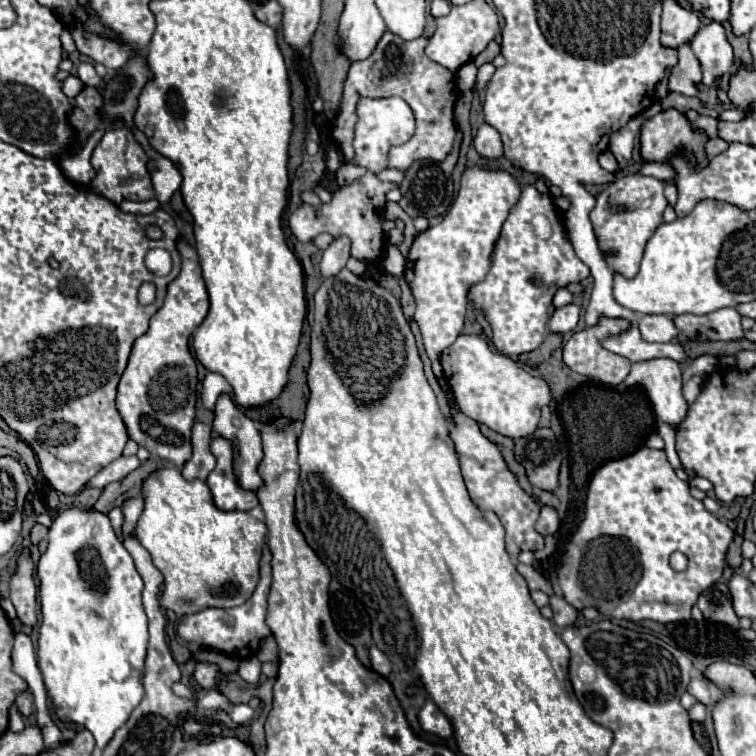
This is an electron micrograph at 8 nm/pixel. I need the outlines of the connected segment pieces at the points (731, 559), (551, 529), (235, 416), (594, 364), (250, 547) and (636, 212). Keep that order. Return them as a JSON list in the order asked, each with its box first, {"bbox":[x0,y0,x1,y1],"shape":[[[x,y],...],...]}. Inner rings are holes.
[{"bbox":[726,534,742,568],"shape":[[[736,534],[732,544],[728,546],[728,552],[726,552],[726,566],[732,566],[732,568],[738,568],[740,562],[742,562],[742,554],[740,554],[740,544],[742,544],[742,536]]]},{"bbox":[536,506,560,536],"shape":[[[542,506],[540,518],[538,518],[538,522],[536,522],[536,530],[538,530],[542,536],[548,536],[548,534],[554,534],[554,532],[558,530],[558,524],[560,524],[560,520],[558,520],[556,510],[550,508],[550,506]]]},{"bbox":[214,394,264,492],"shape":[[[222,394],[218,398],[218,404],[216,404],[216,410],[214,410],[214,430],[226,438],[232,448],[234,448],[234,474],[238,478],[238,484],[244,488],[244,490],[252,490],[256,492],[264,480],[262,476],[258,474],[258,466],[262,462],[262,440],[260,440],[260,430],[256,428],[256,424],[246,418],[246,414],[242,410],[238,410],[238,406],[234,406],[234,402],[230,402],[230,396],[228,394]]]},{"bbox":[564,318,630,386],"shape":[[[602,318],[602,322],[598,326],[594,326],[594,330],[574,332],[572,338],[564,344],[564,362],[566,362],[566,366],[570,366],[578,374],[602,380],[608,386],[618,386],[628,376],[630,362],[626,362],[626,358],[618,358],[618,354],[610,354],[608,350],[604,350],[602,348],[602,338],[606,338],[610,334],[618,334],[624,328],[626,328],[626,322],[610,322],[610,318]]]},{"bbox":[134,468,266,618],"shape":[[[156,468],[142,480],[144,510],[136,522],[134,536],[152,554],[156,568],[164,576],[160,606],[172,610],[178,618],[206,608],[234,608],[246,602],[258,584],[258,562],[266,526],[248,512],[218,510],[210,498],[210,488],[202,480],[186,480],[178,468]]]},{"bbox":[590,176,668,278],"shape":[[[622,176],[610,182],[604,192],[600,192],[600,196],[596,198],[596,206],[590,212],[590,222],[596,230],[598,246],[614,272],[626,274],[628,278],[638,272],[644,246],[654,234],[654,230],[662,224],[662,212],[666,206],[668,200],[664,198],[664,184],[652,176]]]}]

